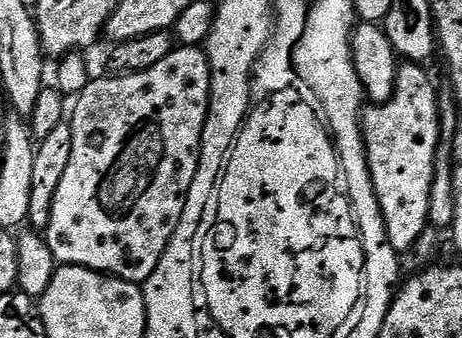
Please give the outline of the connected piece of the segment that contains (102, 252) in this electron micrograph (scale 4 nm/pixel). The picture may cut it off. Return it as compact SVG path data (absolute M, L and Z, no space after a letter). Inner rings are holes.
M176 47L168 56L160 59L156 67L148 67L139 73L109 76L95 76L73 102L72 116L68 121L72 131L72 159L68 159L64 179L60 179L60 187L56 187L52 219L44 230L44 238L55 260L62 265L79 265L85 269L94 269L97 273L121 277L123 281L145 283L152 271L156 271L156 263L160 263L160 255L164 255L164 247L168 247L168 239L172 239L176 223L180 223L180 215L184 215L186 193L192 187L192 179L195 178L197 164L200 163L201 133L210 110L210 59L201 48Z

